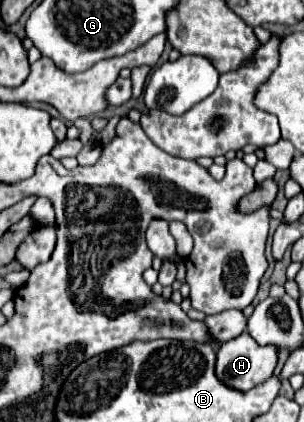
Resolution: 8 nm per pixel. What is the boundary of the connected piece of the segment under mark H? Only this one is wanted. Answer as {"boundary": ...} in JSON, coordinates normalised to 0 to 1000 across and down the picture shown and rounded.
{"boundary":[[[813,787],[714,829],[714,896],[773,924],[826,924],[905,877],[911,820],[852,820]]]}

